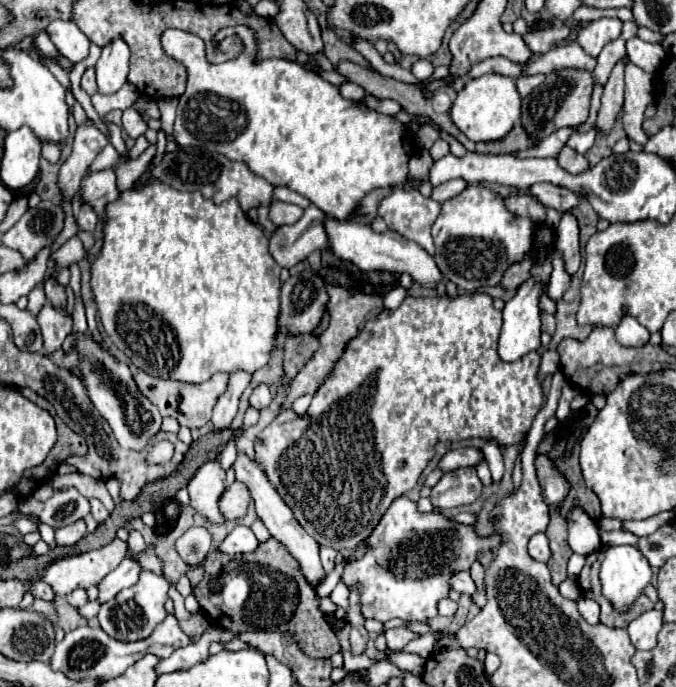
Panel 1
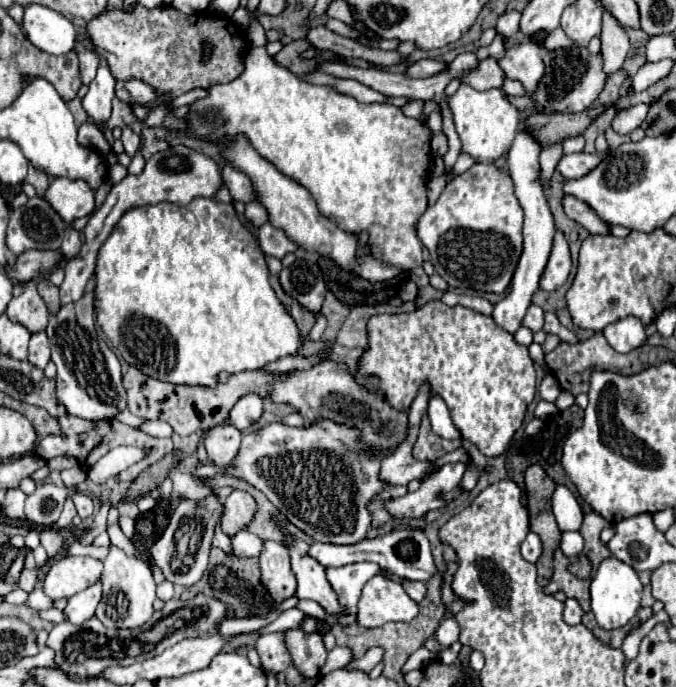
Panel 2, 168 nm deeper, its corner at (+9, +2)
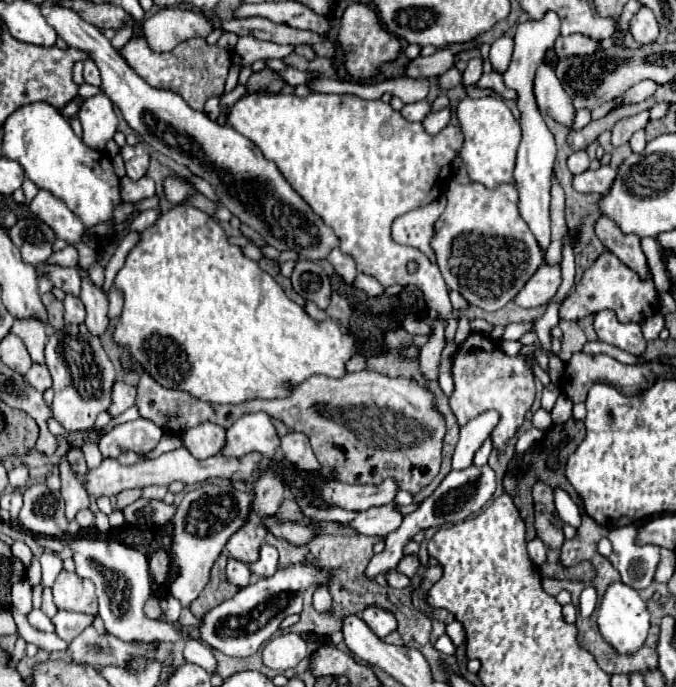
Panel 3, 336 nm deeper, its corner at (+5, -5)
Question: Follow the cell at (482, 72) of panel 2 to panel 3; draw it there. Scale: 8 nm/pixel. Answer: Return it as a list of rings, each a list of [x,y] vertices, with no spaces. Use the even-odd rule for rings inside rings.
[[[451,67],[451,69],[447,69],[443,75],[439,75],[437,81],[439,81],[439,87],[441,87],[443,91],[449,91],[449,89],[453,89],[453,87],[463,85],[463,75],[461,75],[461,71],[459,71],[457,67]]]

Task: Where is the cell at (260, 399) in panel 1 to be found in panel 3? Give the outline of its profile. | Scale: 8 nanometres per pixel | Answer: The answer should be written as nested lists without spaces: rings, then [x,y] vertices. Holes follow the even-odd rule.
[[[259,411],[239,417],[227,429],[227,447],[223,447],[221,455],[241,457],[249,451],[259,451],[265,455],[263,467],[267,467],[267,461],[275,457],[277,449],[279,449],[279,437],[271,423],[271,417]]]

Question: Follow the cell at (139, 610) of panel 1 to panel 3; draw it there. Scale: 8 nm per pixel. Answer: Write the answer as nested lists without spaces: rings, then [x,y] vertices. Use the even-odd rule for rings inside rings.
[[[71,539],[69,547],[75,551],[75,573],[79,577],[91,579],[97,587],[99,597],[99,617],[105,629],[123,641],[177,641],[181,639],[169,623],[155,621],[145,615],[145,603],[153,595],[151,573],[147,557],[131,547],[117,541],[103,539]]]

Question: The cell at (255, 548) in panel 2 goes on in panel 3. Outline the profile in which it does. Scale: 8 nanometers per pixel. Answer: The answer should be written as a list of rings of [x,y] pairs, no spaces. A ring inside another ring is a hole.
[[[261,545],[257,561],[247,563],[249,571],[251,571],[251,573],[257,573],[257,575],[261,575],[261,577],[273,575],[275,569],[277,569],[277,565],[279,565],[279,553],[277,553],[277,549],[271,547],[271,545]]]

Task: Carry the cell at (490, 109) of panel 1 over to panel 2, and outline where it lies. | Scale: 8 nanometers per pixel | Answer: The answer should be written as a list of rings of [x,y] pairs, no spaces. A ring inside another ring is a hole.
[[[461,84],[459,90],[449,98],[449,108],[453,112],[455,128],[461,138],[461,150],[475,158],[479,164],[495,164],[501,156],[505,156],[511,148],[511,142],[515,140],[519,132],[519,110],[513,108],[499,88],[491,90],[473,90],[467,84]]]

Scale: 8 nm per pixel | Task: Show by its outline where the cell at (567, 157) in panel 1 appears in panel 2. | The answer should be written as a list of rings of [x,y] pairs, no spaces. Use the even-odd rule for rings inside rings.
[[[585,152],[569,154],[559,160],[557,170],[567,180],[577,180],[579,176],[587,176],[587,172],[591,172],[591,168],[597,168],[599,160],[601,160],[601,156],[597,156],[597,154],[585,154]]]

